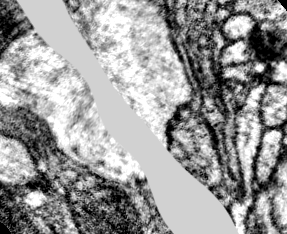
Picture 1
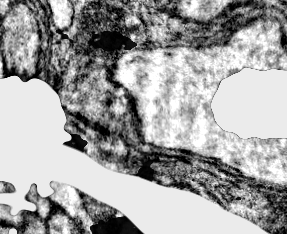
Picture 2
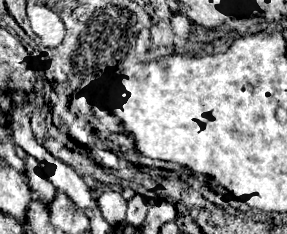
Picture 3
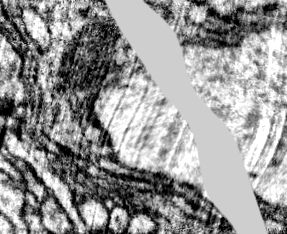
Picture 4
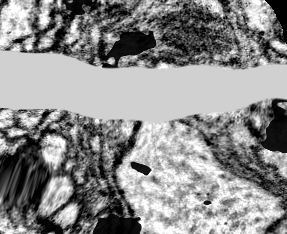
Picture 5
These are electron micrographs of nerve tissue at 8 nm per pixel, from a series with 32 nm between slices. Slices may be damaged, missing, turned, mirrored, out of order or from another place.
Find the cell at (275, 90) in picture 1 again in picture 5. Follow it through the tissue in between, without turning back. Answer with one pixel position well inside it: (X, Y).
(30, 117)

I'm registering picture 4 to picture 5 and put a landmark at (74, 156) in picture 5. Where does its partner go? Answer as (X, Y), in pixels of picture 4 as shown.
(104, 195)

